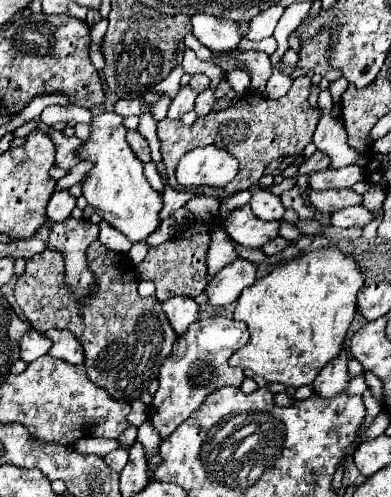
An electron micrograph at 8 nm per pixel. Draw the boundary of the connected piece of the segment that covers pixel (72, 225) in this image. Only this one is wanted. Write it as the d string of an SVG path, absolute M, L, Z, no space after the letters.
M69 220L50 224L48 249L64 254L66 284L72 296L82 299L94 289L94 276L86 266L86 248L98 238L98 226L88 220Z

